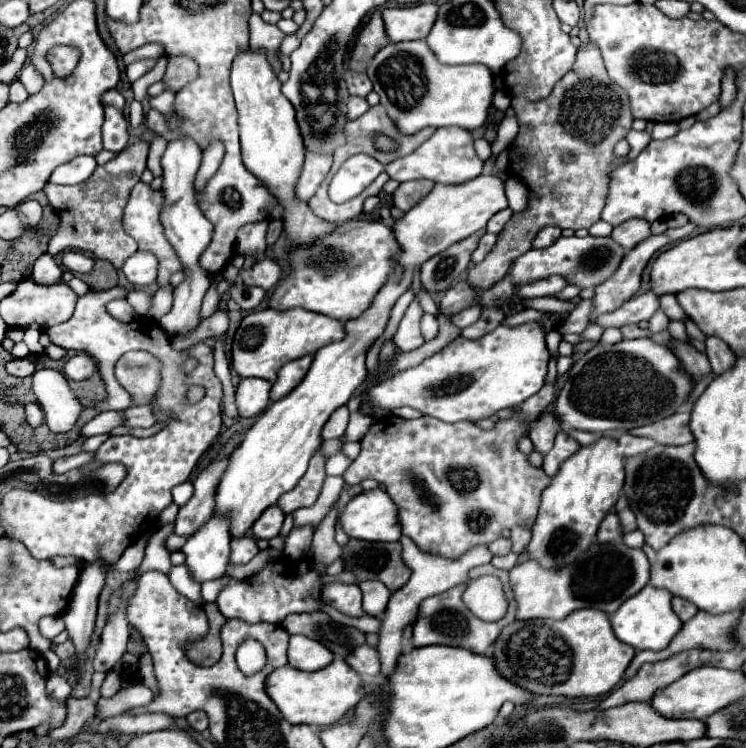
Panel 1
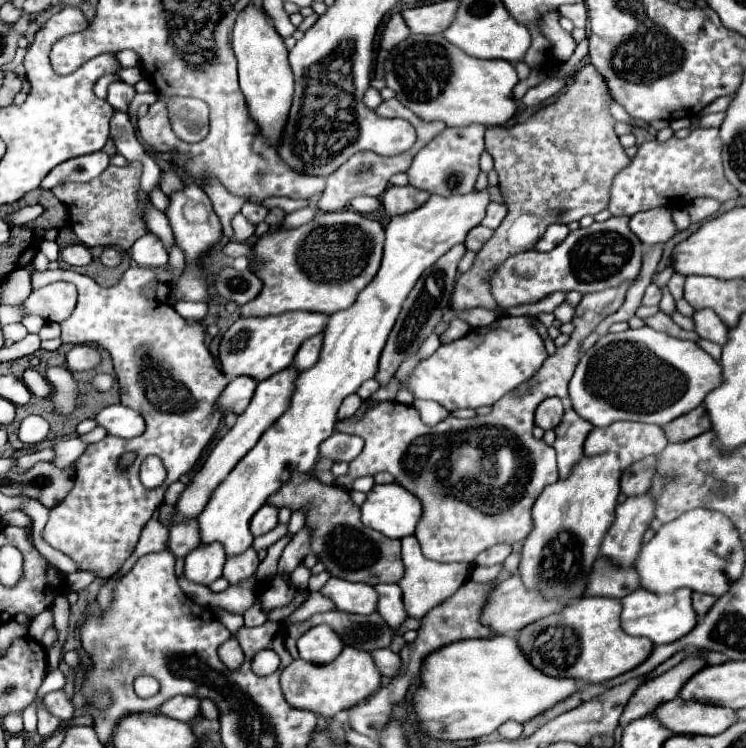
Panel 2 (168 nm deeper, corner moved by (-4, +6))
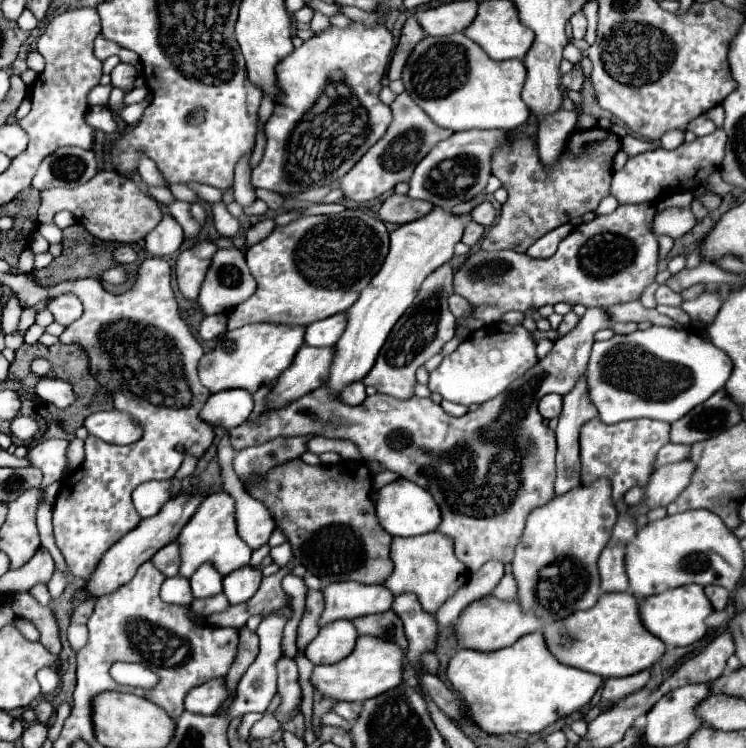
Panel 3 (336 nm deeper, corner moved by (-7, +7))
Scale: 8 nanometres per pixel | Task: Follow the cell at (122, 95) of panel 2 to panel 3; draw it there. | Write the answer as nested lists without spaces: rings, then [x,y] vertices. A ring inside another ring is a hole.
[[[120,62],[120,64],[112,70],[110,76],[112,76],[112,84],[114,84],[114,86],[128,90],[128,88],[132,88],[132,84],[134,84],[138,72],[136,72],[136,68],[134,68],[132,64]]]

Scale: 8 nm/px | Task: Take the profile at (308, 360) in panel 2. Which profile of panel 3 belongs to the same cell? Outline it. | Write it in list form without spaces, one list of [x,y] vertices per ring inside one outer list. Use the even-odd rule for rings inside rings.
[[[334,314],[326,320],[318,320],[318,324],[310,324],[310,328],[306,328],[306,344],[308,346],[334,346],[334,342],[338,342],[338,338],[342,336],[346,328],[346,314]]]

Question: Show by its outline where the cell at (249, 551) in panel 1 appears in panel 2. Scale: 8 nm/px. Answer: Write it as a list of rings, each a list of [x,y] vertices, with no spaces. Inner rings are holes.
[[[249,547],[247,551],[239,553],[239,555],[231,555],[227,557],[227,563],[225,563],[225,569],[223,569],[223,575],[227,577],[227,581],[231,585],[251,577],[255,571],[257,571],[257,565],[259,565],[259,557],[257,557],[257,551],[253,547]]]

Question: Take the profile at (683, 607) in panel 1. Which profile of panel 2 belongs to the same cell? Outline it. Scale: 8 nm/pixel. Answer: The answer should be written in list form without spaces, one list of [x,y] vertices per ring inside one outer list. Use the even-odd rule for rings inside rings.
[[[693,593],[693,609],[695,609],[697,617],[703,617],[711,609],[713,603],[715,603],[715,597],[703,595],[703,593]]]

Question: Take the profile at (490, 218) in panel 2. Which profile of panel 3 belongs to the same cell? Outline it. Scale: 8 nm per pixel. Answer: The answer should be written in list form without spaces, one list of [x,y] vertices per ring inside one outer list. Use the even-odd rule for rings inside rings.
[[[482,200],[480,204],[476,204],[472,208],[470,216],[472,216],[474,222],[478,222],[482,226],[490,226],[494,222],[494,218],[496,218],[496,212],[494,212],[494,208],[492,208],[492,204],[488,200]]]

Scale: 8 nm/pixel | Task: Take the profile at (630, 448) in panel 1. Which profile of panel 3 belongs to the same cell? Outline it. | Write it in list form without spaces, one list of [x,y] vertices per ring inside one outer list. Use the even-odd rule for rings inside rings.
[[[598,416],[588,420],[580,430],[580,478],[582,486],[590,486],[596,480],[606,478],[612,486],[612,500],[618,512],[626,510],[624,494],[632,486],[646,486],[652,472],[654,472],[654,460],[658,450],[668,444],[668,432],[670,424],[650,418],[638,418],[638,420],[624,420],[618,424],[604,424]]]

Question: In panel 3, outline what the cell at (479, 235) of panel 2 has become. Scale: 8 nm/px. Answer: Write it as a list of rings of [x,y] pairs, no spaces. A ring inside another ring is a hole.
[[[470,222],[470,224],[466,224],[466,228],[464,228],[462,242],[464,242],[464,244],[468,244],[468,246],[476,246],[476,244],[478,244],[478,240],[482,238],[482,234],[484,234],[484,226]]]

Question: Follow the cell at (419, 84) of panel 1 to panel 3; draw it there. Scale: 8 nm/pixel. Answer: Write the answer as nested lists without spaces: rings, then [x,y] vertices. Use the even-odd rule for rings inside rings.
[[[464,34],[454,36],[426,36],[410,54],[404,68],[404,86],[410,98],[442,128],[454,132],[462,130],[514,130],[522,126],[530,110],[520,98],[526,66],[522,60],[496,62]]]

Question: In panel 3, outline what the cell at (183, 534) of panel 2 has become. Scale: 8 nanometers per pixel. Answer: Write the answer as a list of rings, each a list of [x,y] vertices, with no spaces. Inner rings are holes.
[[[172,542],[160,548],[150,560],[164,576],[176,576],[178,574],[178,544]]]

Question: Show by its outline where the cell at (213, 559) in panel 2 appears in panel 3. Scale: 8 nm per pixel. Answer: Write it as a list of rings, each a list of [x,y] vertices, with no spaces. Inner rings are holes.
[[[204,564],[190,578],[190,586],[192,586],[194,598],[216,596],[222,592],[222,576],[218,576],[218,572],[214,572],[214,568],[210,568],[210,564]]]

